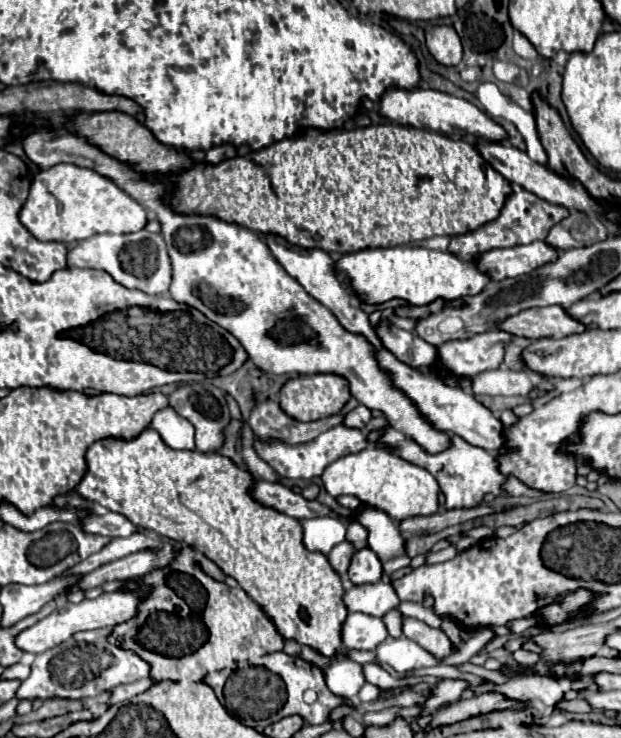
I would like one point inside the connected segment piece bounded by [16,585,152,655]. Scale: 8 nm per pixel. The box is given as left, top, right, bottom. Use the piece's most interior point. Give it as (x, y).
(110, 609)

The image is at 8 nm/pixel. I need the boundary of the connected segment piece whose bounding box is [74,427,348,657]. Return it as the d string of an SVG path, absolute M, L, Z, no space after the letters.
M150 427L134 439L108 437L96 441L86 451L86 467L82 481L74 489L80 497L128 517L136 527L150 529L204 553L224 571L224 575L238 581L238 585L260 605L284 639L308 645L324 657L342 655L342 625L348 617L348 609L342 601L344 587L340 577L322 553L306 551L298 519L270 507L262 507L250 497L248 489L254 479L248 471L218 453L174 451L166 447L160 435Z

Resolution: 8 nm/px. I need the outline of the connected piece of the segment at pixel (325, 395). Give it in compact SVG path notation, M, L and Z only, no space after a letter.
M316 373L312 377L306 377L306 375L296 377L286 381L284 387L280 389L280 407L298 421L316 421L316 419L336 415L346 405L348 399L350 399L348 381L334 373Z

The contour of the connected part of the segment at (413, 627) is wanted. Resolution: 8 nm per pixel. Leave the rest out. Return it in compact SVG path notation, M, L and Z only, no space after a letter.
M404 617L402 619L402 633L408 639L416 641L426 651L430 651L438 659L444 659L454 651L450 639L440 629L432 629L426 623L422 623L422 621L414 619L414 617Z

